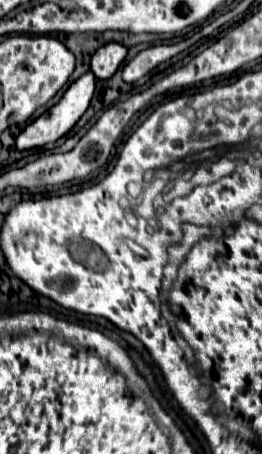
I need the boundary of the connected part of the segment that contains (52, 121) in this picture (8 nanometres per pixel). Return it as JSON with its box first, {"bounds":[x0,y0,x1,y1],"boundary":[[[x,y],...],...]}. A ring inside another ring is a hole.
{"bounds":[16,72,96,150],"boundary":[[[92,72],[72,82],[64,92],[64,96],[58,100],[58,104],[54,104],[48,110],[48,114],[36,118],[18,134],[16,150],[40,148],[66,136],[72,130],[72,126],[82,118],[82,114],[88,110],[94,94],[94,84],[96,78]]]}

